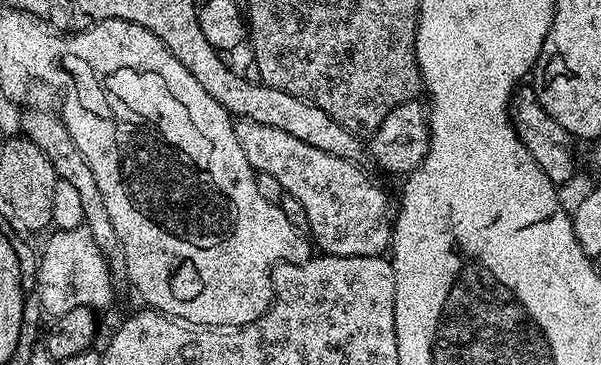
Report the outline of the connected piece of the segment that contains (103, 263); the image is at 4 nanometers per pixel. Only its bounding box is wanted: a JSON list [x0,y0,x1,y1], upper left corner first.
[36,227,115,318]

